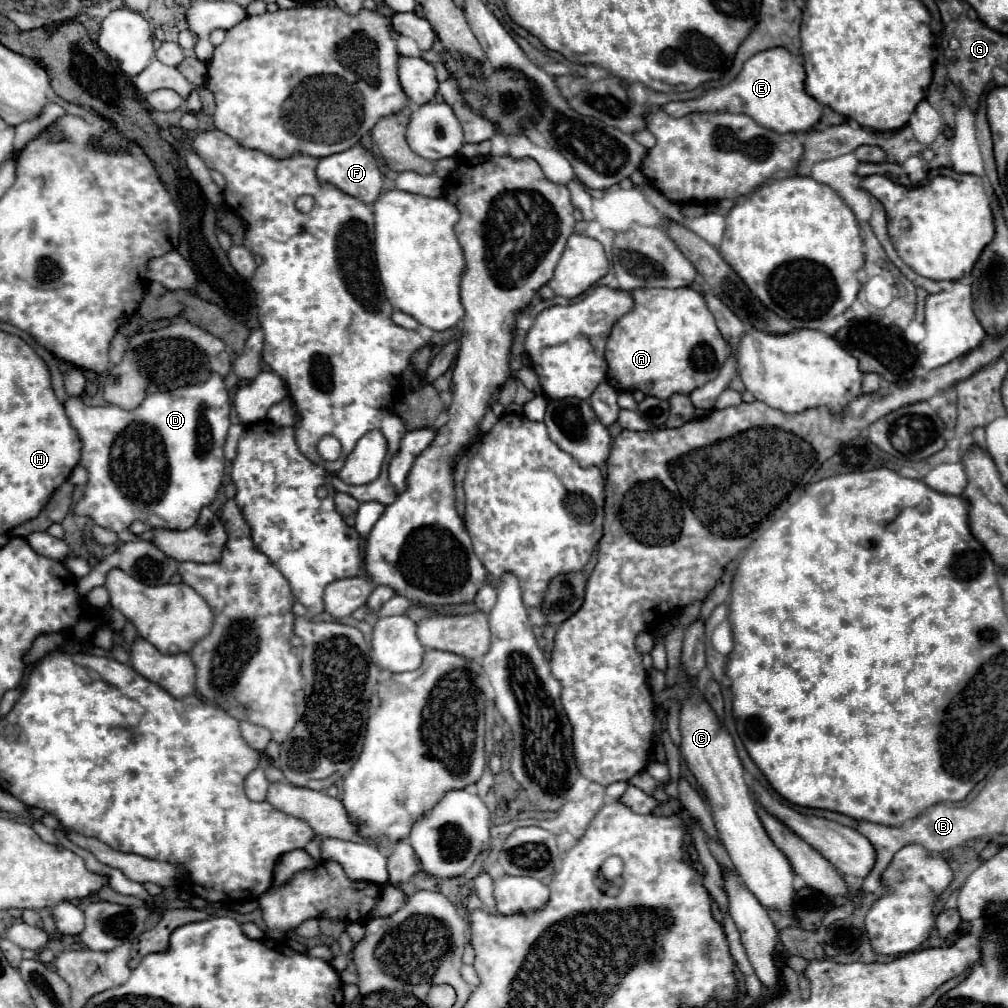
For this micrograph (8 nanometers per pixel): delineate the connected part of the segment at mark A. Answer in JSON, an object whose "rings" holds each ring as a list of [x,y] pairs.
{"rings":[[[641,288],[641,290],[633,290],[631,292],[635,304],[633,304],[633,310],[627,312],[623,318],[619,318],[615,324],[613,324],[613,330],[611,330],[611,336],[607,340],[607,346],[605,346],[605,360],[607,360],[607,382],[611,386],[615,386],[615,390],[619,392],[629,392],[629,390],[641,390],[645,396],[655,396],[655,398],[669,398],[671,394],[675,392],[681,392],[681,394],[691,394],[695,388],[701,388],[703,384],[707,384],[709,380],[713,380],[717,376],[717,372],[721,370],[723,362],[727,360],[727,344],[723,340],[723,336],[719,334],[717,326],[715,326],[715,318],[713,314],[709,312],[707,304],[705,304],[705,298],[693,290],[693,288],[677,288],[677,290],[669,290],[669,288]]]}

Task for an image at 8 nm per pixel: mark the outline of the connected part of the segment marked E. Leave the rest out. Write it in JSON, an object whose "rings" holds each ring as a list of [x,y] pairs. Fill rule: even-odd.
{"rings":[[[771,48],[765,52],[759,52],[751,56],[741,74],[727,86],[715,88],[705,92],[697,100],[687,102],[667,102],[661,106],[663,112],[669,116],[687,116],[689,112],[743,112],[755,118],[761,126],[767,126],[769,130],[775,130],[779,134],[801,134],[815,128],[815,124],[821,120],[823,106],[805,92],[805,70],[803,66],[793,66],[793,56],[785,48]]]}

